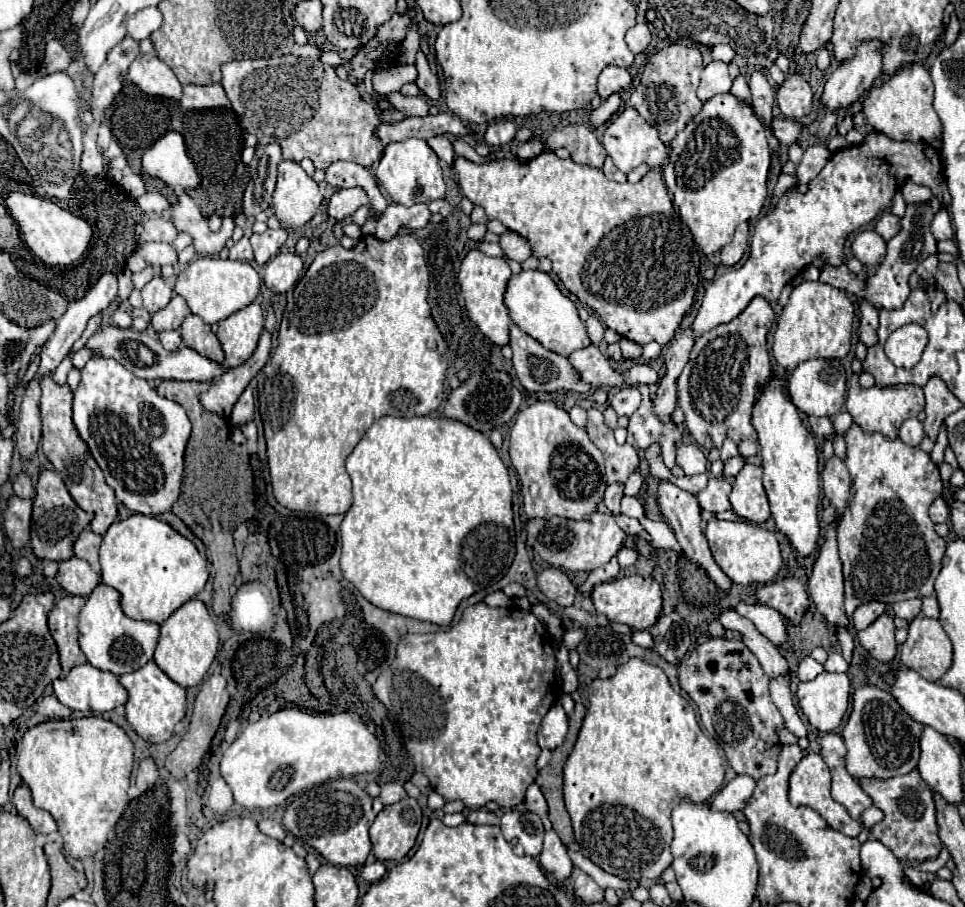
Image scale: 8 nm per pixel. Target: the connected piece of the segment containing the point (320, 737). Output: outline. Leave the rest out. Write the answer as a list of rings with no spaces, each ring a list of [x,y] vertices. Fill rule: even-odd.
[[[293,707],[247,725],[223,753],[221,775],[239,805],[267,809],[285,803],[291,795],[317,783],[377,771],[381,765],[379,753],[379,739],[351,713],[313,713]]]

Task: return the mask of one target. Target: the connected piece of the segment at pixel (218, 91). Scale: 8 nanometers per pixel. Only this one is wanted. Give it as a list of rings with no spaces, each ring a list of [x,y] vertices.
[[[219,83],[183,85],[179,105],[181,109],[213,109],[213,107],[229,107],[229,99]]]

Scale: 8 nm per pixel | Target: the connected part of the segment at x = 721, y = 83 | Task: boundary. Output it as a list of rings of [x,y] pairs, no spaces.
[[[711,61],[701,73],[701,85],[697,89],[697,97],[701,101],[709,101],[719,93],[727,93],[731,89],[731,77],[727,73],[727,63]]]

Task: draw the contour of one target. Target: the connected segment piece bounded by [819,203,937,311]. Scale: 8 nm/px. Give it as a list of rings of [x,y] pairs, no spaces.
[[[929,203],[907,205],[905,217],[901,219],[901,231],[893,239],[887,241],[885,261],[877,267],[877,271],[871,277],[861,279],[859,275],[851,273],[847,269],[847,265],[841,265],[841,267],[825,267],[825,269],[821,269],[821,279],[819,281],[829,283],[833,287],[839,287],[843,291],[849,291],[857,299],[869,301],[875,309],[887,309],[887,311],[901,309],[905,305],[907,297],[909,297],[909,291],[911,291],[911,287],[909,287],[911,273],[915,271],[915,267],[925,257],[929,257],[931,253],[937,253],[937,241],[935,241],[935,237],[929,231],[929,225],[933,221],[933,215],[935,213],[931,211],[931,205]]]

